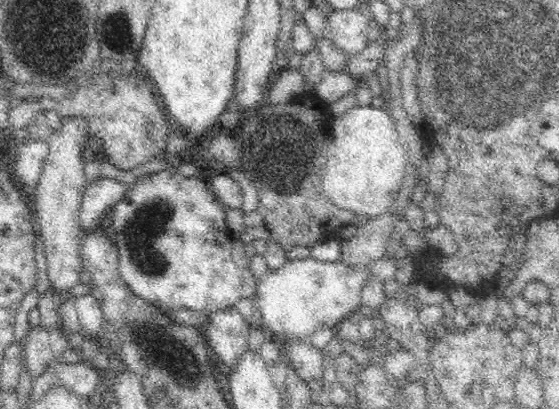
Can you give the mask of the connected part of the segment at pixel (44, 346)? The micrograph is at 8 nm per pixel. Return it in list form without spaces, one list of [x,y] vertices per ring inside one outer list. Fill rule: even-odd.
[[[39,325],[31,328],[26,337],[26,363],[33,379],[43,373],[43,367],[52,358],[50,351],[51,331],[53,330],[47,330]]]

